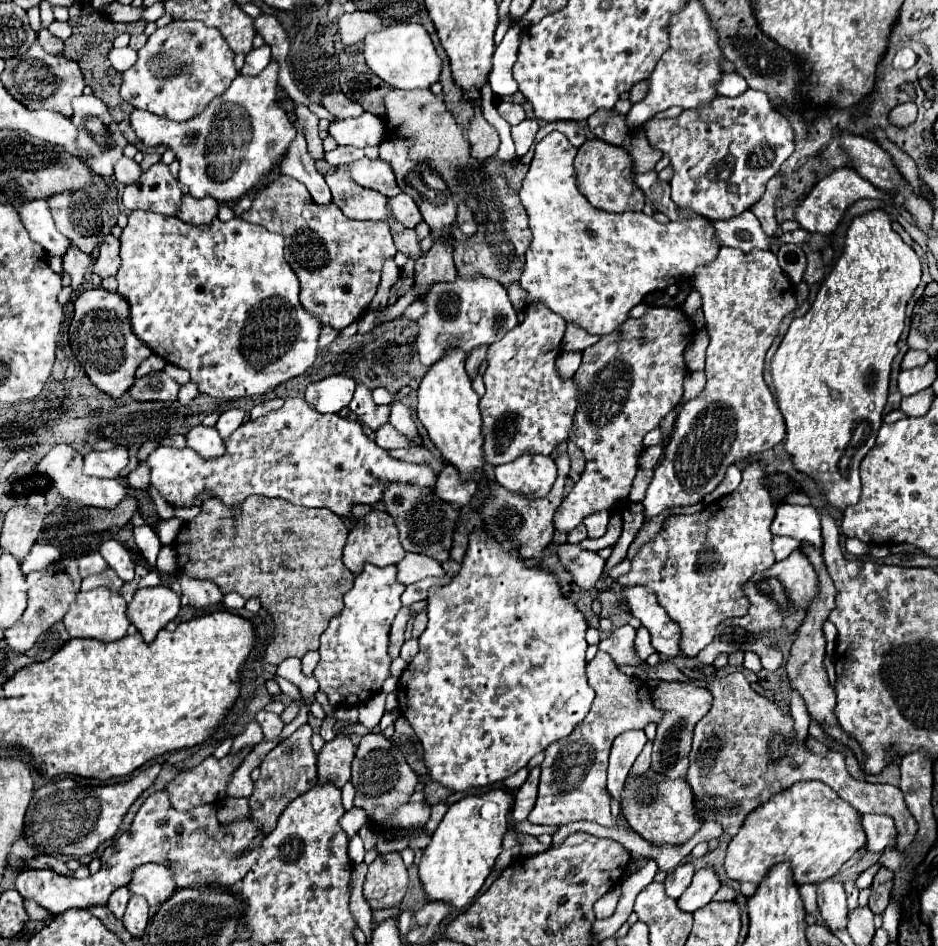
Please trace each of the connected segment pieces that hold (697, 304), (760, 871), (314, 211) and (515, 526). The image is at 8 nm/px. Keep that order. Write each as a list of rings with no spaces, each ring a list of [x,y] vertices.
[[[690,291],[688,299],[686,299],[686,303],[684,303],[684,313],[690,317],[690,315],[694,313],[694,309],[698,311],[700,307],[702,307],[702,297],[700,297],[696,291]]]
[[[802,781],[776,793],[746,815],[740,831],[728,845],[724,869],[734,881],[752,881],[758,885],[772,865],[790,861],[798,885],[816,885],[834,877],[864,845],[866,833],[860,829],[860,813],[822,781]]]
[[[280,175],[276,183],[266,187],[254,201],[248,211],[242,213],[242,219],[250,223],[258,223],[268,231],[280,233],[286,239],[286,261],[294,269],[300,281],[300,305],[316,315],[320,325],[330,325],[336,331],[342,331],[350,323],[354,323],[370,305],[376,287],[382,275],[382,263],[396,255],[396,245],[390,235],[390,227],[386,221],[354,221],[348,219],[334,203],[318,205],[312,201],[305,185]]]
[[[568,453],[558,455],[556,465],[558,465],[558,477],[556,477],[556,483],[554,483],[552,491],[546,497],[542,497],[542,499],[526,499],[526,497],[522,497],[518,493],[512,493],[508,489],[504,489],[496,481],[492,481],[490,491],[494,491],[494,493],[482,505],[482,517],[484,517],[484,523],[490,527],[490,533],[494,533],[494,537],[498,541],[522,543],[520,545],[520,557],[524,557],[524,559],[538,559],[540,553],[552,543],[552,535],[556,531],[554,525],[552,525],[552,517],[554,517],[558,505],[562,503],[564,483],[568,479],[568,469],[570,469]]]

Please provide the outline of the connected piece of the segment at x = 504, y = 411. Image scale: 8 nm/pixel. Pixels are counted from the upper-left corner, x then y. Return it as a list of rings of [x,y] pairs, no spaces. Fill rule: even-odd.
[[[530,305],[526,309],[526,317],[520,325],[516,325],[510,333],[506,333],[500,341],[488,347],[488,369],[484,373],[486,395],[480,399],[480,411],[484,421],[484,457],[490,465],[504,465],[518,459],[524,453],[540,453],[550,455],[554,447],[568,439],[572,429],[572,417],[578,405],[576,383],[570,379],[560,379],[556,373],[556,357],[562,353],[560,343],[564,337],[566,321],[558,317],[554,311],[546,309],[546,305]]]

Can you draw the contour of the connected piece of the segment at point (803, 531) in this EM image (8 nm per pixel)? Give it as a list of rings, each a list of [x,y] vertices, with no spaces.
[[[788,503],[778,505],[772,523],[772,535],[788,535],[800,541],[810,541],[822,552],[820,517],[812,505],[788,505]]]

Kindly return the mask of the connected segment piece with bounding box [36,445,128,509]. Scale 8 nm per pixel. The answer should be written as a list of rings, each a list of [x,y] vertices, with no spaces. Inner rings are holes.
[[[56,445],[52,451],[38,463],[38,473],[44,473],[52,479],[54,487],[64,495],[66,501],[78,503],[78,505],[90,505],[90,507],[102,507],[102,509],[114,509],[122,499],[128,497],[126,487],[122,487],[120,479],[92,479],[84,475],[82,471],[82,455],[78,455],[70,445]]]

